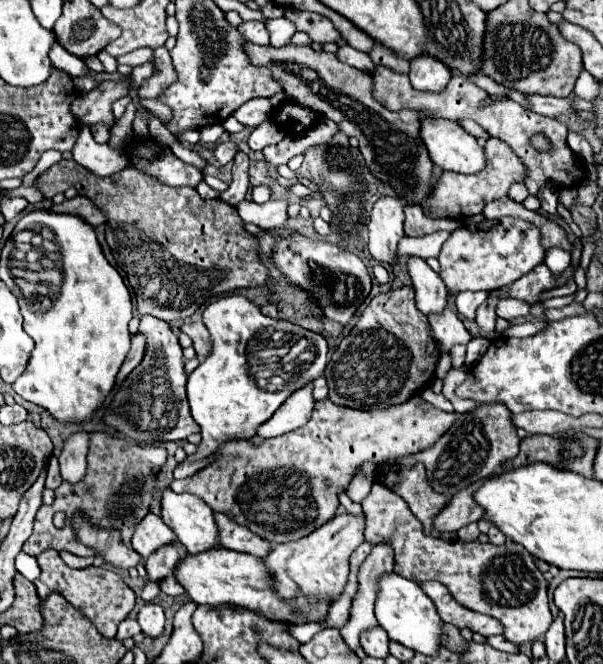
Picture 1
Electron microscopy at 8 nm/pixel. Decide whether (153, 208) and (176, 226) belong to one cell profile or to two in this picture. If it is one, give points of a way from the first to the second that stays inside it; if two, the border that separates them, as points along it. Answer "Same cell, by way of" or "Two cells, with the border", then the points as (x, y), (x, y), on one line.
Same cell, by way of (165, 218)

